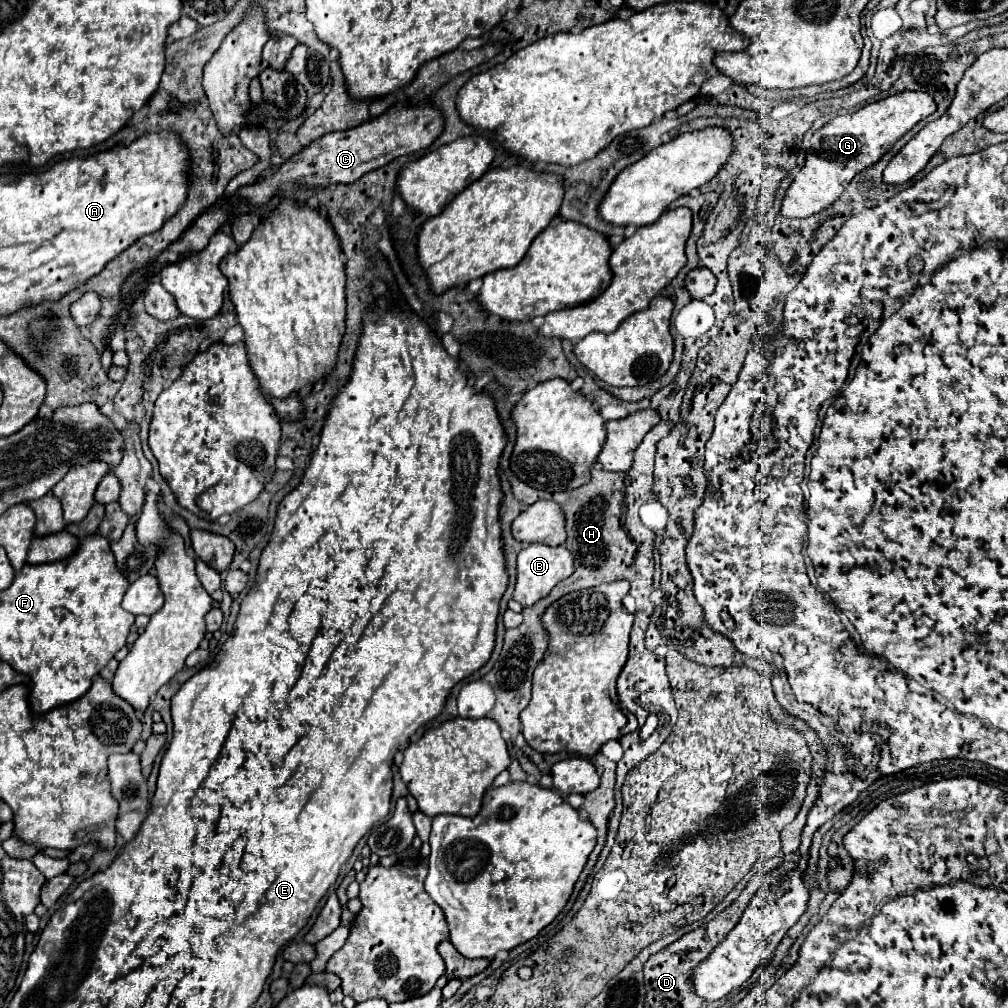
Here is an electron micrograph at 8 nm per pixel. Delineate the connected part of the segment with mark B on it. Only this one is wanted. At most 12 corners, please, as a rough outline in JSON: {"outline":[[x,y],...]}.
{"outline":[[564,546],[518,554],[514,600],[536,604],[574,572]]}

